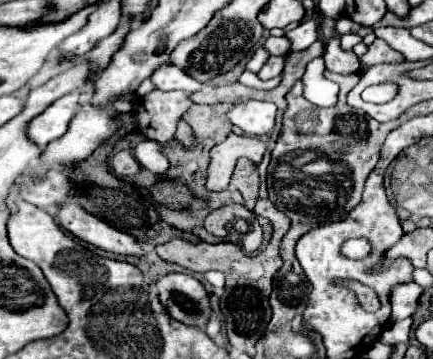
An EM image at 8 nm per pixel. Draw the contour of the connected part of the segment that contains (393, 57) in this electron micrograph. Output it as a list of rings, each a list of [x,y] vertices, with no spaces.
[[[376,38],[368,52],[359,58],[360,69],[367,68],[371,65],[382,64],[382,62],[388,62],[388,64],[400,64],[404,62],[404,56],[400,52],[396,52],[394,48],[388,48],[388,44],[380,38]]]

